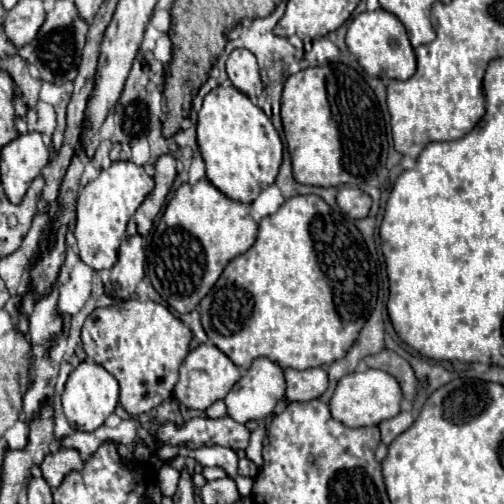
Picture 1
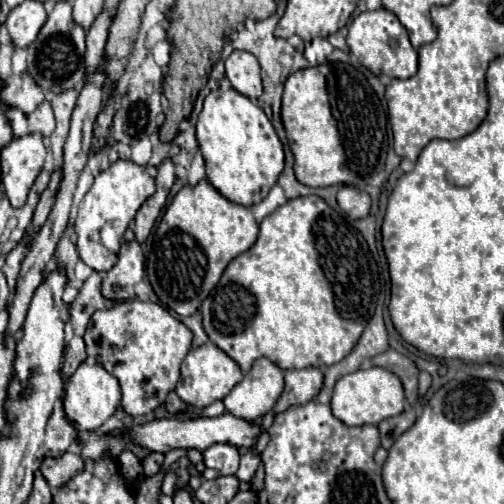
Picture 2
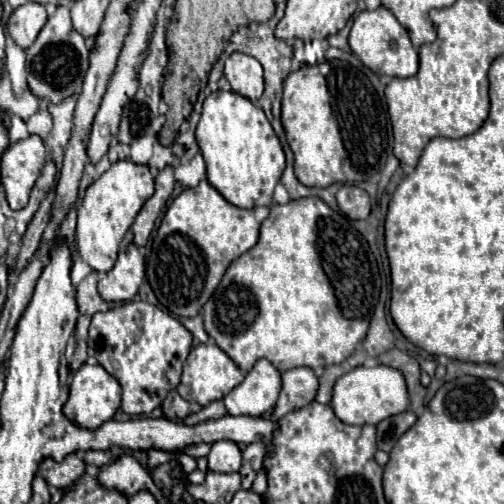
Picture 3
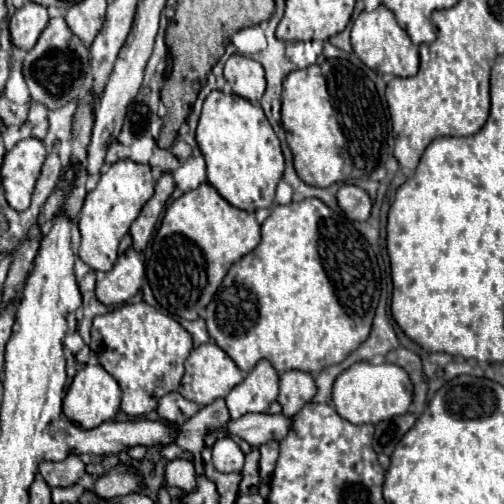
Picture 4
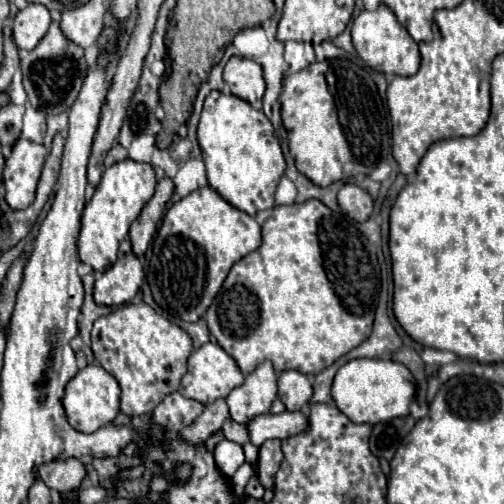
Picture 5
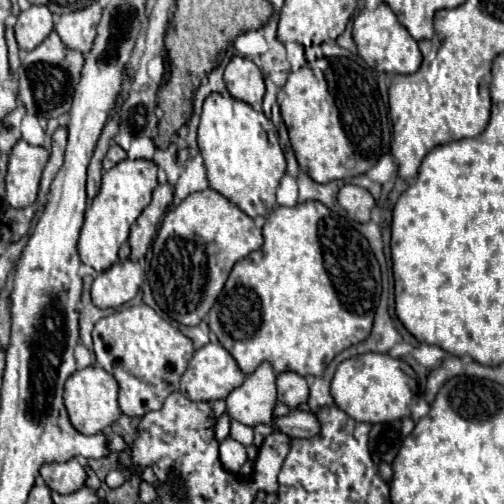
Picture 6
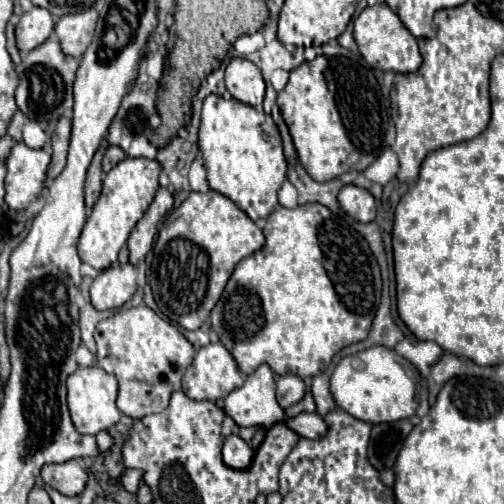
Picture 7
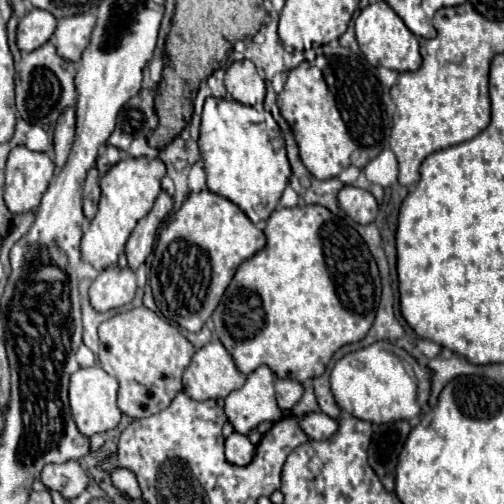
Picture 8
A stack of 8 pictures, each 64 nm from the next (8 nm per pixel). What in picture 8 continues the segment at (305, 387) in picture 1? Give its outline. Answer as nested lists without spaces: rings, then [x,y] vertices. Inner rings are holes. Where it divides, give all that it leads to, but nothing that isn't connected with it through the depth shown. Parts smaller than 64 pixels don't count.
[[[292,378],[276,380],[276,400],[282,410],[290,410],[302,398],[302,394],[304,394],[304,388],[298,380],[292,380]]]

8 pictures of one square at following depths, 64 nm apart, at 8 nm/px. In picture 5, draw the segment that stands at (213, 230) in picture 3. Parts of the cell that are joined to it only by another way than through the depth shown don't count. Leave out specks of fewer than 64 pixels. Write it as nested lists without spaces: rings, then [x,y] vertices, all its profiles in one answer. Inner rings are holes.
[[[204,186],[190,192],[170,206],[152,244],[148,284],[156,304],[174,318],[198,322],[218,294],[232,264],[254,252],[260,242],[258,222],[228,204],[214,188]]]

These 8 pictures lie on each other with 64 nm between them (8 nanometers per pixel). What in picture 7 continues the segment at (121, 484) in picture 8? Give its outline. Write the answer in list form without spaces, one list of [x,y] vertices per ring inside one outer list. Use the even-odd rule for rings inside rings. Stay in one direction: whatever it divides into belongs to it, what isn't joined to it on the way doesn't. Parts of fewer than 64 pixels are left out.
[[[126,470],[126,472],[120,476],[120,482],[122,482],[122,486],[124,486],[128,492],[136,494],[136,492],[138,492],[138,482],[140,482],[142,476],[144,476],[144,474],[142,474],[140,470]]]

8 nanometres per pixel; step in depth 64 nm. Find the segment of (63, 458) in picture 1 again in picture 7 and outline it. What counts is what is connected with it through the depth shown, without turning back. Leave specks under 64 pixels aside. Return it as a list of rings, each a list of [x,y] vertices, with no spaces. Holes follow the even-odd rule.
[[[68,460],[62,464],[44,464],[42,480],[64,496],[78,496],[86,486],[88,474],[78,460]]]

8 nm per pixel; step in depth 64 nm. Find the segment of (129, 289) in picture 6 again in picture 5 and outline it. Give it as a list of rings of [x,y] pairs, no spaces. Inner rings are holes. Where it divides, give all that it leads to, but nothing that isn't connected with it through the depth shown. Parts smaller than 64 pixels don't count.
[[[122,254],[118,262],[104,274],[96,274],[94,300],[102,306],[122,306],[130,302],[140,290],[144,280],[144,268],[138,257]]]

